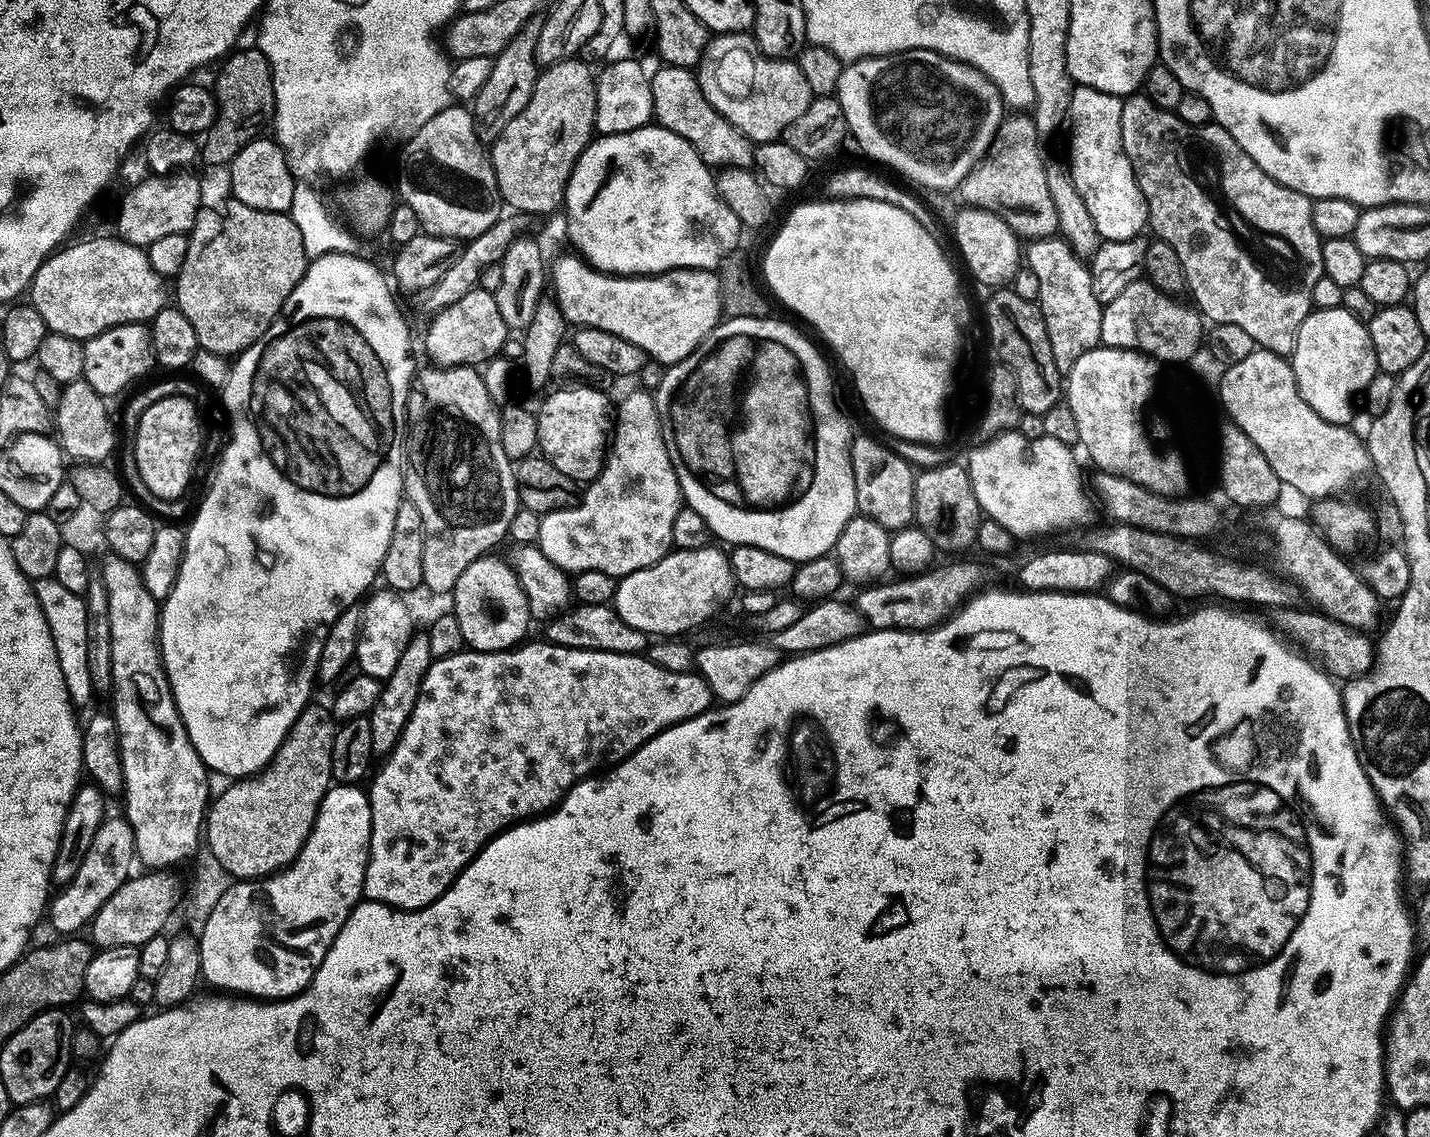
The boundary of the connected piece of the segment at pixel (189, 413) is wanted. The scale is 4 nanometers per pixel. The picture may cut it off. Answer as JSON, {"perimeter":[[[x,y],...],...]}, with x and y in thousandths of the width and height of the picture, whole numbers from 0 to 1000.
{"perimeter":[[[120,348],[108,354],[108,357],[99,364],[94,377],[95,388],[91,391],[91,396],[97,406],[97,417],[99,417],[100,432],[123,442],[131,431],[140,401],[140,362],[137,358],[138,353],[131,348]]]}

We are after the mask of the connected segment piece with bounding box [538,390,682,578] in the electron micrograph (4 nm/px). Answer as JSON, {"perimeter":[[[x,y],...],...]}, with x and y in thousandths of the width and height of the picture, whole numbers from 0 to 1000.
{"perimeter":[[[447,344],[441,346],[434,354],[434,359],[432,355],[430,360],[429,379],[427,383],[427,393],[420,420],[413,423],[409,428],[411,429],[409,433],[408,430],[407,439],[403,446],[378,453],[376,481],[394,503],[402,505],[410,501],[421,501],[421,505],[431,508],[440,507],[443,505],[443,501],[457,498],[457,494],[462,493],[470,482],[471,455],[477,446],[476,425],[464,388],[459,349],[455,344]]]}

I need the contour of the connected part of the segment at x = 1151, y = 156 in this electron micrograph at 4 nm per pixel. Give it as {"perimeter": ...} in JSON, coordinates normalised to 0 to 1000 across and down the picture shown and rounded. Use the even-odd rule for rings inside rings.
{"perimeter":[[[792,83],[786,88],[785,93],[785,128],[787,132],[787,139],[790,139],[790,146],[793,150],[794,154],[794,159],[796,164],[799,167],[799,171],[801,174],[801,181],[803,182],[803,201],[807,205],[808,210],[814,211],[821,220],[821,223],[824,223],[824,230],[827,230],[827,237],[828,238],[828,249],[830,256],[834,256],[833,266],[838,272],[840,279],[843,282],[848,285],[859,285],[860,287],[869,287],[869,290],[871,290],[871,294],[874,294],[874,297],[877,297],[877,301],[882,306],[888,308],[891,311],[901,315],[903,314],[905,304],[906,303],[906,298],[908,297],[908,290],[910,287],[910,283],[915,279],[915,275],[918,274],[917,259],[913,259],[913,257],[908,257],[908,259],[899,259],[899,257],[891,257],[891,253],[903,253],[905,248],[910,248],[915,241],[912,241],[913,237],[912,236],[916,236],[917,232],[913,232],[913,229],[910,227],[909,220],[906,218],[906,215],[903,215],[899,208],[894,206],[894,204],[890,204],[887,201],[884,201],[883,197],[878,197],[877,195],[877,190],[871,190],[866,179],[859,172],[857,169],[857,162],[856,162],[856,153],[852,153],[846,162],[841,162],[841,169],[831,158],[828,157],[829,153],[825,150],[824,142],[825,142],[825,134],[824,134],[824,128],[822,127],[827,127],[827,121],[829,118],[828,114],[829,107],[827,107],[827,104],[823,102],[822,98],[816,95],[811,95],[805,88],[801,83]]]}

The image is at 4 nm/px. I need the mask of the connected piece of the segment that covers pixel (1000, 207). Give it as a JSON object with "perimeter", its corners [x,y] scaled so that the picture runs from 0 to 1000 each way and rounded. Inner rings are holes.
{"perimeter":[[[706,101],[701,111],[701,126],[683,145],[670,166],[670,172],[674,175],[676,182],[698,188],[698,192],[701,192],[706,202],[719,213],[738,208],[741,199],[737,174],[734,174],[734,145],[730,144],[727,126],[729,120],[721,101]]]}

